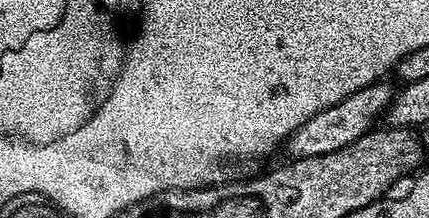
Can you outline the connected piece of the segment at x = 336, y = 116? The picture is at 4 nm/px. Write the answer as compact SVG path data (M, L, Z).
M380 80L345 96L345 100L333 103L329 108L309 116L301 128L286 135L285 151L287 158L308 158L309 156L325 156L329 152L337 152L349 144L353 144L361 136L371 133L376 125L375 117L386 115L387 108L391 104L393 89L387 80Z

